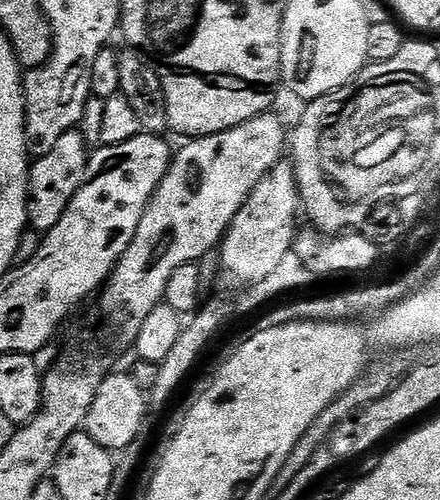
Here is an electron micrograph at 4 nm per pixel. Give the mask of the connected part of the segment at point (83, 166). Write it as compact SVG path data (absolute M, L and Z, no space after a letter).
M75 128L64 132L64 136L60 136L60 140L52 147L52 152L31 165L30 199L26 203L26 216L35 231L45 232L60 224L60 216L64 216L72 196L76 196L88 177L90 154L86 150L86 138L80 131Z

